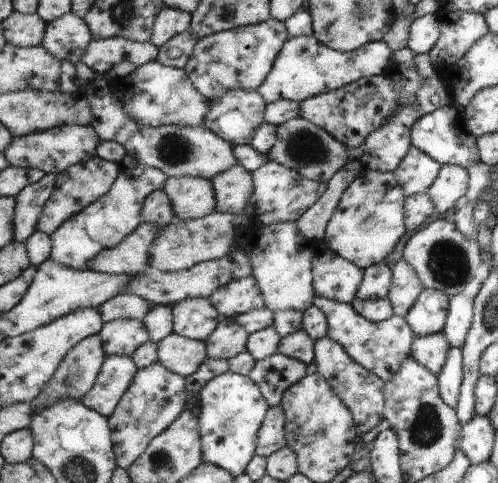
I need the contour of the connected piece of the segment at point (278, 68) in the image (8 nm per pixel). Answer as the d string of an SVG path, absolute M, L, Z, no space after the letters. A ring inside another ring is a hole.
M317 36L290 37L290 44L282 47L282 56L274 65L274 72L257 88L257 91L271 103L280 99L288 99L299 104L310 97L322 93L337 91L345 84L356 83L360 79L368 79L383 73L392 62L393 51L383 40L365 44L356 51L340 52L322 44Z

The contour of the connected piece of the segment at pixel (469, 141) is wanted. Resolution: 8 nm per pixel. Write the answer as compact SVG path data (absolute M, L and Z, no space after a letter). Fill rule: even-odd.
M452 104L438 108L430 114L422 114L412 125L410 140L416 148L425 152L426 156L433 157L443 166L456 165L472 168L480 160L477 137L469 131L464 113Z

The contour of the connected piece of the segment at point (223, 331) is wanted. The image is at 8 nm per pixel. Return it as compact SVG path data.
M222 318L220 326L207 342L210 358L232 360L236 354L246 350L248 340L248 332L240 324L233 319Z

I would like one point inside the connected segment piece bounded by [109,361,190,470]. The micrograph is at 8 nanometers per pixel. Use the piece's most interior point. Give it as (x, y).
(158, 397)

